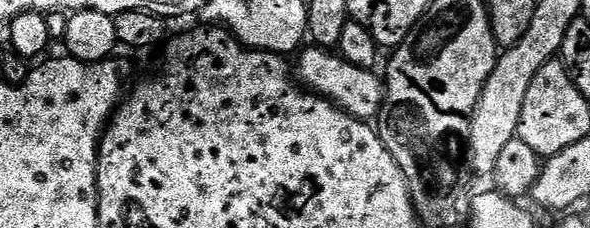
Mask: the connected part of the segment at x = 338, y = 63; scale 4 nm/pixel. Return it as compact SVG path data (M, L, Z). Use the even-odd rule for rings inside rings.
M320 47L312 48L302 48L296 58L298 61L297 65L295 61L295 69L299 77L299 72L301 72L302 78L300 77L300 80L317 96L324 97L325 100L338 105L340 109L350 113L352 117L357 117L366 123L372 122L380 114L381 102L385 99L382 78L374 70L355 67L351 63L347 63L345 58L336 52Z

